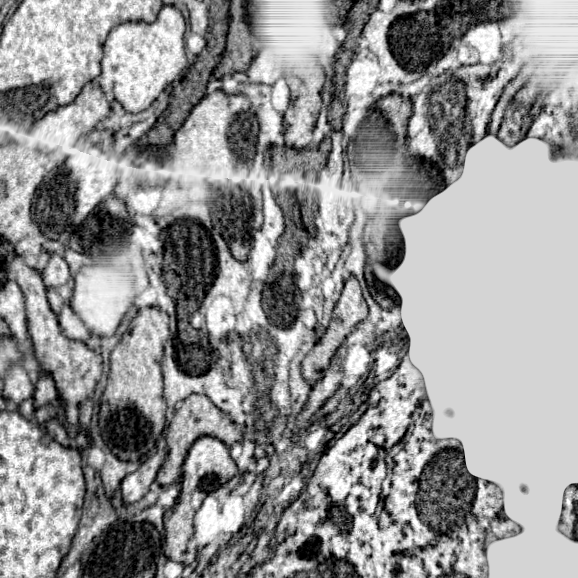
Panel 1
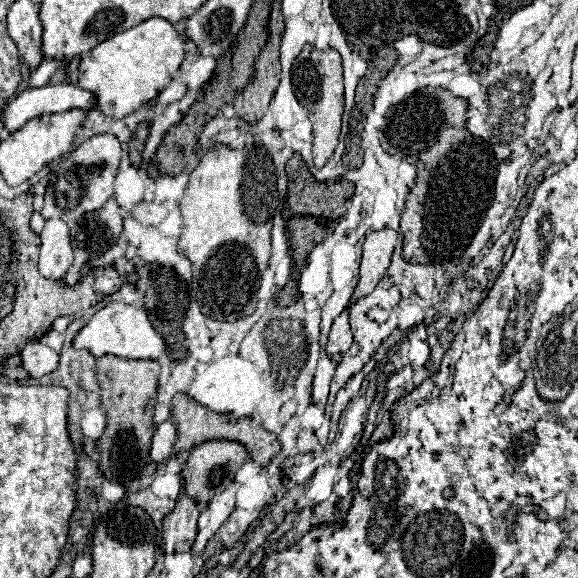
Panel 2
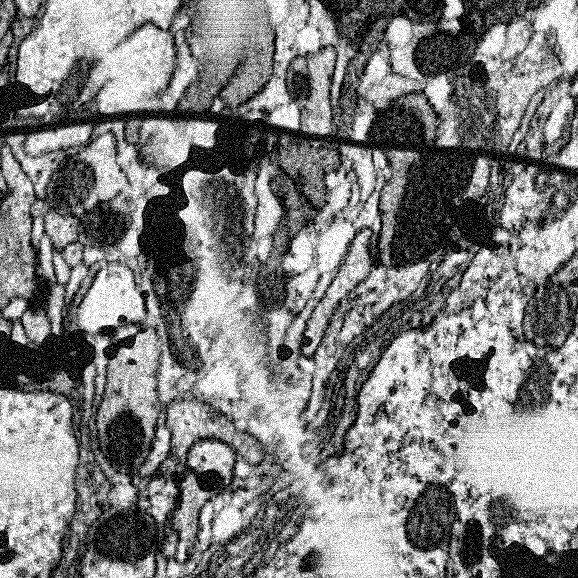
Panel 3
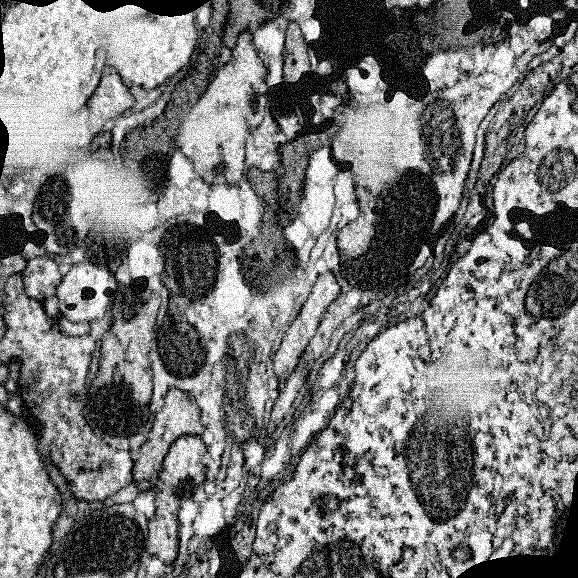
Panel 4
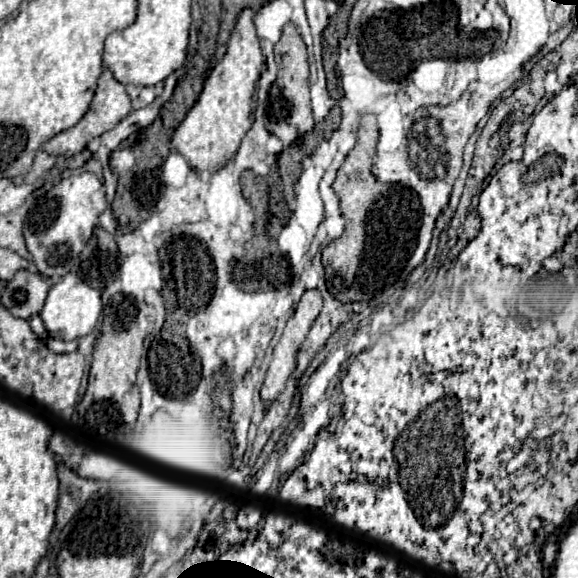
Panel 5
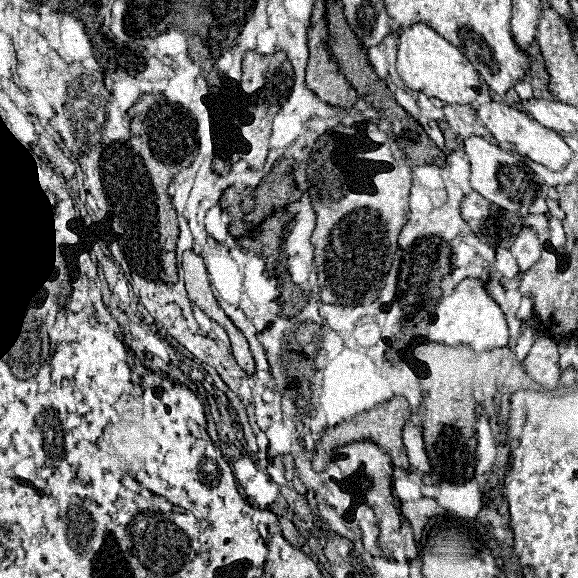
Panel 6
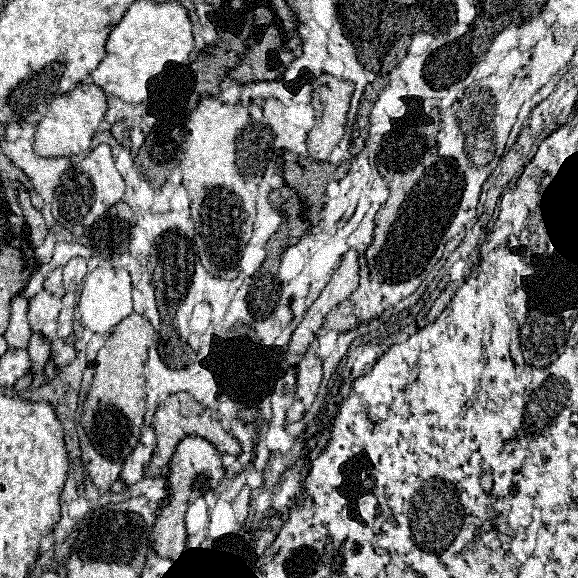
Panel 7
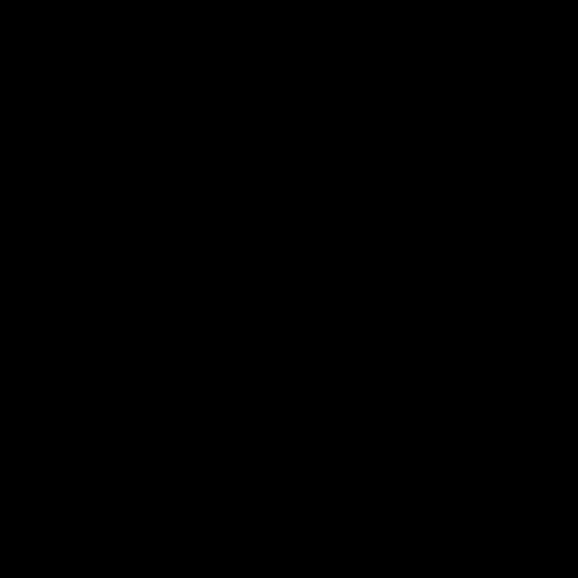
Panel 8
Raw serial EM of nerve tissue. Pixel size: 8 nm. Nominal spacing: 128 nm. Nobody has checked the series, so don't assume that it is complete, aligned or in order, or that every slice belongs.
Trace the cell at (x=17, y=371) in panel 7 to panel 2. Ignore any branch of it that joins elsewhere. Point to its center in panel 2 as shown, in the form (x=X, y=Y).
(x=39, y=360)

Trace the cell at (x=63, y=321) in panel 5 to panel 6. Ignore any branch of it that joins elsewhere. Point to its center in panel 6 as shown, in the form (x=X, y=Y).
(x=466, y=317)

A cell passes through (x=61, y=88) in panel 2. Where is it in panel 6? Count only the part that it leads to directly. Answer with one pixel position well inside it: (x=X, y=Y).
(x=558, y=116)

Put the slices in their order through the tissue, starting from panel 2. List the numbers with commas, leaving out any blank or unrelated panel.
2, 6, 3, 7, 1, 4, 5

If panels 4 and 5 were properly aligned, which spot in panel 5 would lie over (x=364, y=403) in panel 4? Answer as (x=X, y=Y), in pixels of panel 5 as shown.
(x=355, y=422)

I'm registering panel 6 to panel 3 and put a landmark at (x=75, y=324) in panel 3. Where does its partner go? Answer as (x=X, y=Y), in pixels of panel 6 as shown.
(x=515, y=334)

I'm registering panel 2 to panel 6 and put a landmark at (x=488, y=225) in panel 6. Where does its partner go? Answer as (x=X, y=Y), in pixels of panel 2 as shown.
(x=99, y=240)

